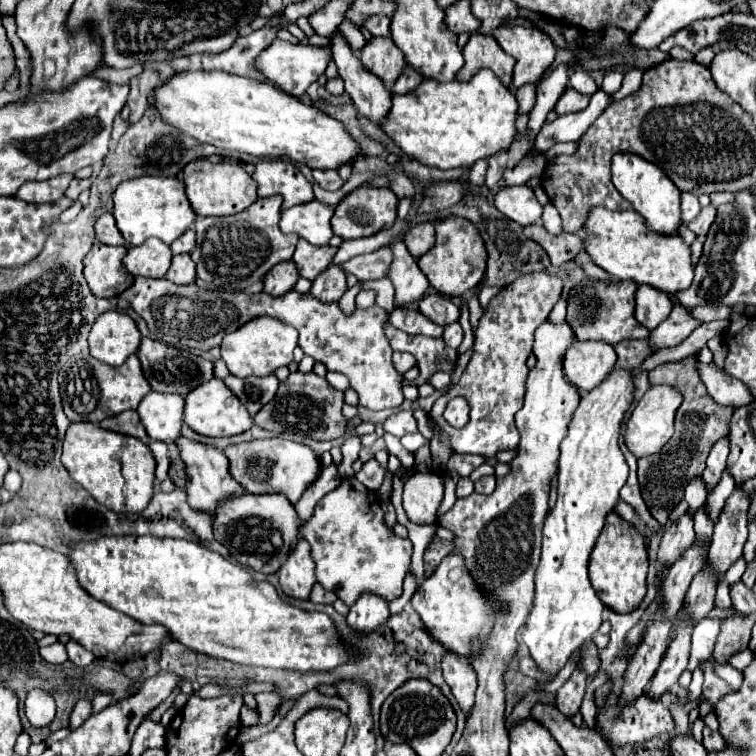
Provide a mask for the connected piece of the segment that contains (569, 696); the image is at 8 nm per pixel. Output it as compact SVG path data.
M579 668L573 670L571 678L557 690L555 700L557 700L557 708L561 714L565 716L573 716L575 712L579 712L583 696L585 696L585 686L587 686L587 674Z

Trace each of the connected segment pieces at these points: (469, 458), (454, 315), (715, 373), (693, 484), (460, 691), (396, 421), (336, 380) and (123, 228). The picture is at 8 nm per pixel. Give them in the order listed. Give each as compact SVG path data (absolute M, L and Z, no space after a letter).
M455 453L449 458L446 468L448 471L457 472L461 477L468 477L475 468L483 463L495 466L498 461L496 458L485 458L479 455L461 455Z
M427 294L419 302L419 310L427 318L437 322L439 326L447 326L447 324L459 322L459 318L461 318L461 308L455 306L447 296L441 296L441 294Z
M697 362L697 372L699 372L703 384L707 386L707 392L711 394L711 398L723 406L739 408L753 400L747 386L743 386L741 380L729 376L723 368L715 366L715 362L711 362L711 364Z
M701 478L691 480L691 482L687 484L687 488L685 488L685 500L687 500L687 504L689 504L689 510L691 510L689 514L691 514L691 516L695 516L695 512L699 510L699 506L703 506L705 498L707 498L707 492L705 492L703 480L701 480Z
M445 654L441 666L443 666L443 678L449 684L457 704L465 714L469 714L475 704L475 688L477 688L475 672L471 670L471 666L467 666L465 660L459 660L451 654Z
M403 410L403 412L387 418L385 424L383 424L383 430L397 436L397 438L403 438L405 434L417 432L417 420L413 418L413 412Z
M328 371L326 374L326 380L331 386L333 386L333 388L340 391L345 391L350 387L347 377L341 373Z
M139 176L125 180L117 186L113 194L113 216L117 220L117 228L125 238L125 246L141 246L149 238L159 238L165 244L171 244L179 238L195 220L195 212L185 196L183 182L177 178L163 176Z

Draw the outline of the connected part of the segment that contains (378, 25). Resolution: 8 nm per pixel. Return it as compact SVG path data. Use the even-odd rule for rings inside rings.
M375 16L375 18L367 18L367 24L365 28L373 34L373 36L389 36L391 30L389 30L389 18L383 18L383 16Z

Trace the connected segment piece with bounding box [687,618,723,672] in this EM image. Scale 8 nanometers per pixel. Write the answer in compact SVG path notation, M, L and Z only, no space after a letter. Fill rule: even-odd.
M707 618L703 622L707 622L707 626L699 624L693 630L691 651L687 666L687 670L690 672L693 672L701 661L712 656L715 640L717 640L717 634L719 634L719 628L721 628L723 620L721 618Z

